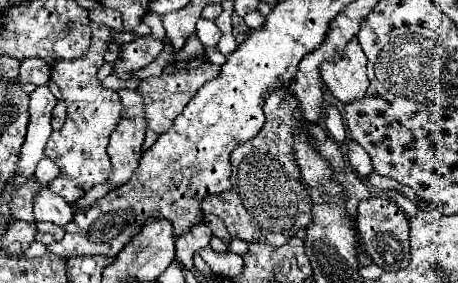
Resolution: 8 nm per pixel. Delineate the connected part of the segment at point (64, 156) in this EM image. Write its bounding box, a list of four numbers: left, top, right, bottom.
[46,22,122,206]

